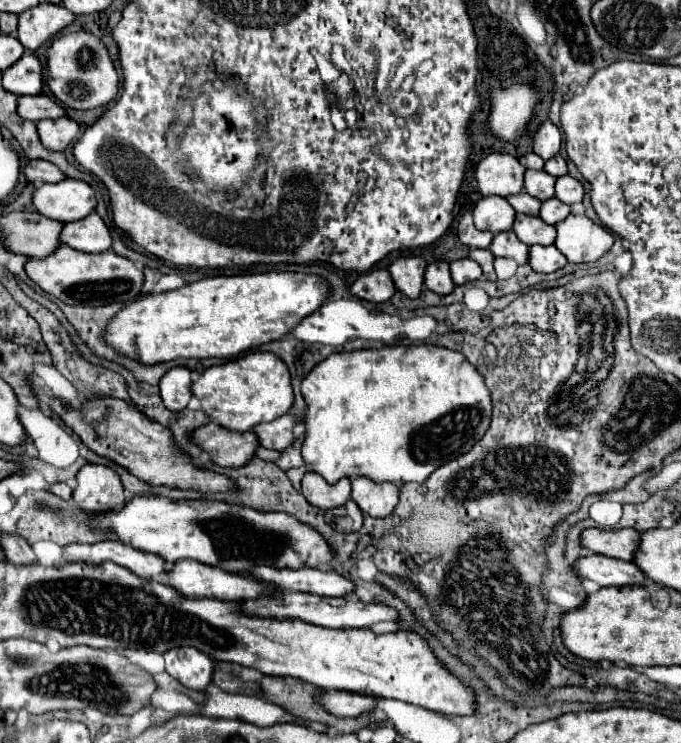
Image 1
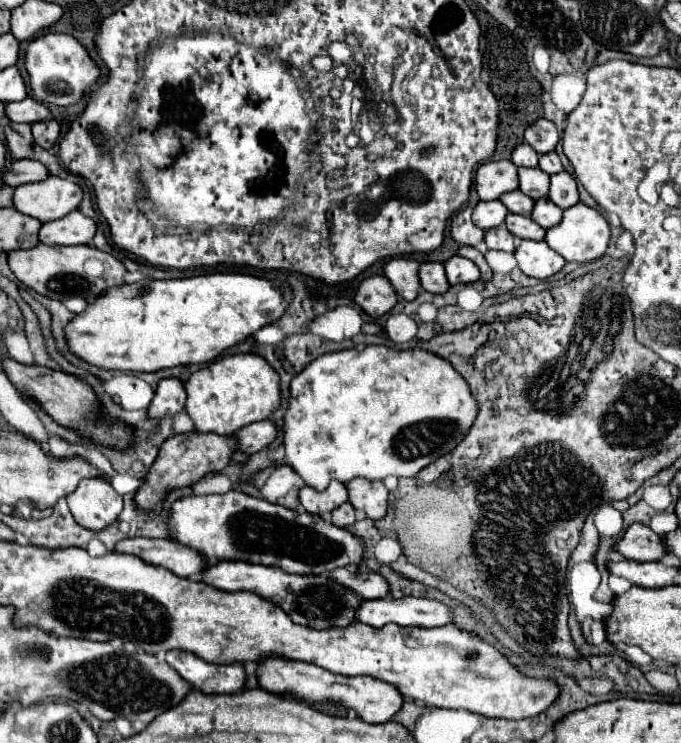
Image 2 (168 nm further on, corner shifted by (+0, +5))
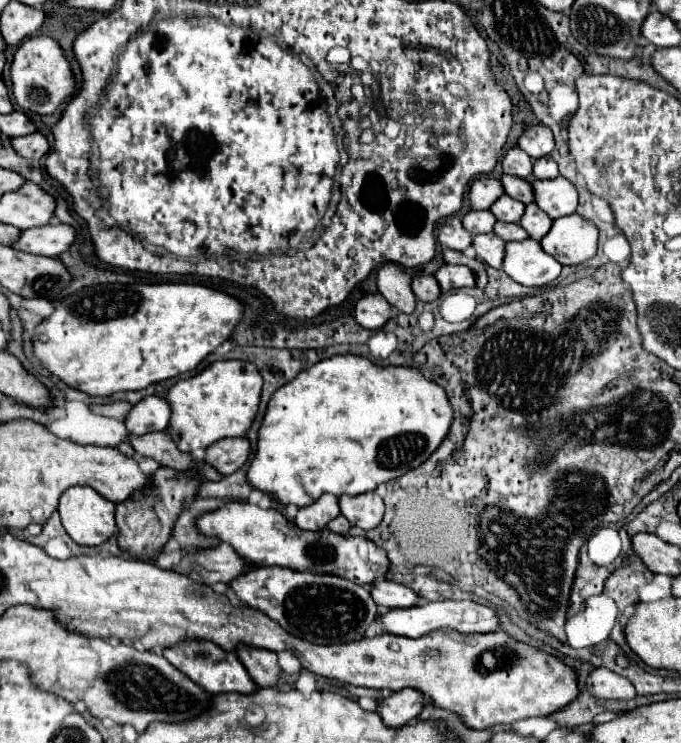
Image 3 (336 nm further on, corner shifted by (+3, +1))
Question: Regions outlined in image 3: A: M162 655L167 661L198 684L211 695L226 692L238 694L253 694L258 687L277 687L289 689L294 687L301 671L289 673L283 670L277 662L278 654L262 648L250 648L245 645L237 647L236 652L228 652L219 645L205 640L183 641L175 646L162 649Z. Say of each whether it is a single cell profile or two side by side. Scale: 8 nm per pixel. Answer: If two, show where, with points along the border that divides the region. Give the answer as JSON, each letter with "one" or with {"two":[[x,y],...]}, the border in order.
{"A":{"two":[[236,652],[238,659],[257,687]]}}

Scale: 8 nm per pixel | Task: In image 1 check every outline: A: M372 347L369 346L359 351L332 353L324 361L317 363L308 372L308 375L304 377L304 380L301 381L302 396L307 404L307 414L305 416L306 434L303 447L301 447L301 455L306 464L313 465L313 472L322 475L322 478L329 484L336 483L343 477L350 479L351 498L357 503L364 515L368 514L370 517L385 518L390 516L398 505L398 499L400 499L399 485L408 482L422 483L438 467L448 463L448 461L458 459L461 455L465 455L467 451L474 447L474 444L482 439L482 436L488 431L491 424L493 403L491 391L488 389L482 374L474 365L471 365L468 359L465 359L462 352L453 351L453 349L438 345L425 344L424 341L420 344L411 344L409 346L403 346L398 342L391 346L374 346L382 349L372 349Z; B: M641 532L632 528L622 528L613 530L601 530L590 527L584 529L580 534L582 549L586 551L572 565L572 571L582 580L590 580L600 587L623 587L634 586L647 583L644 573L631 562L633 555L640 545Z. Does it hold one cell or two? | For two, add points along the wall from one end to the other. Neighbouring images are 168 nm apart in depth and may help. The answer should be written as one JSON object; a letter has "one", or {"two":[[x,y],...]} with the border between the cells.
{"A":{"two":[[351,480],[358,475],[363,475],[376,482],[388,481],[398,485]]},"B":{"two":[[586,552],[604,554],[630,562]]}}

